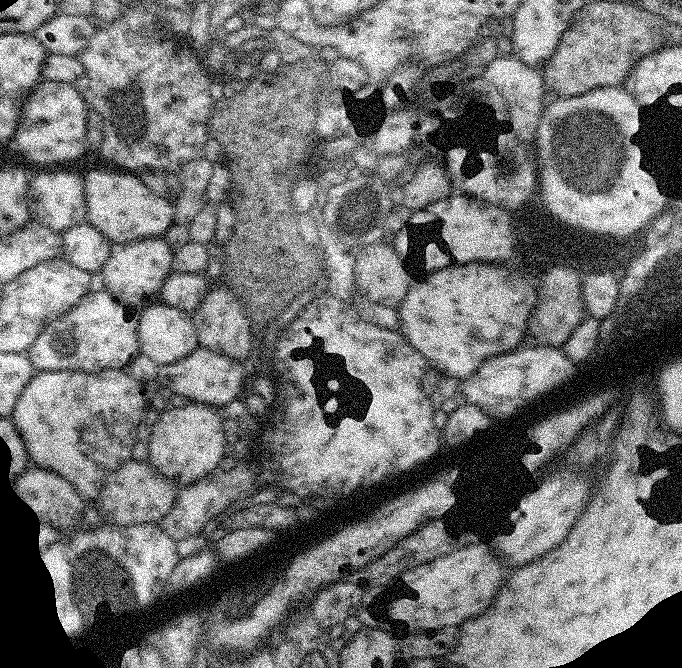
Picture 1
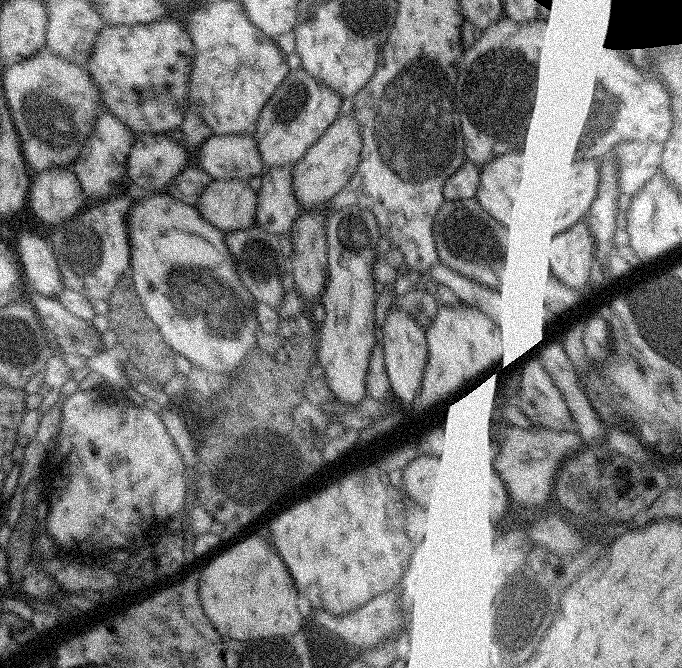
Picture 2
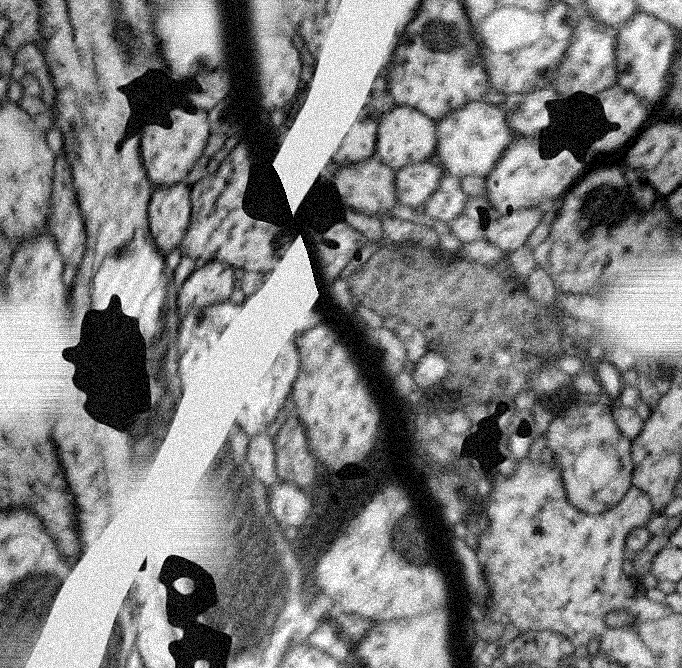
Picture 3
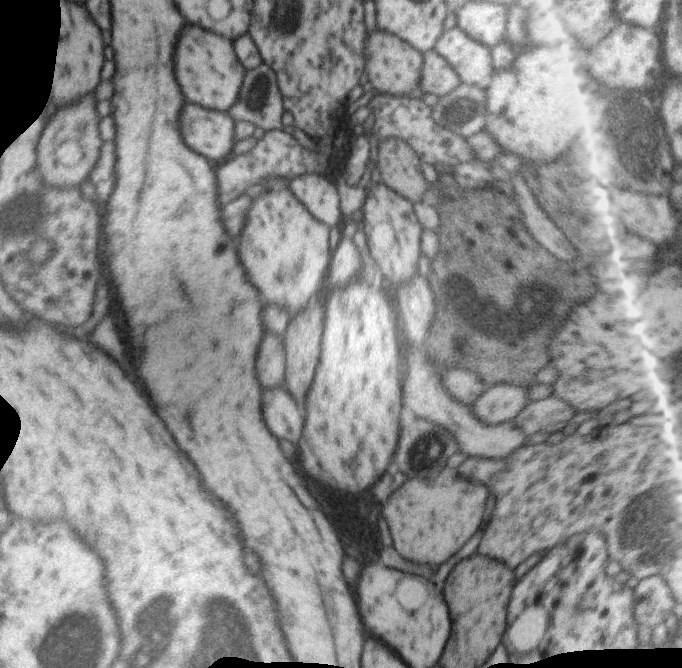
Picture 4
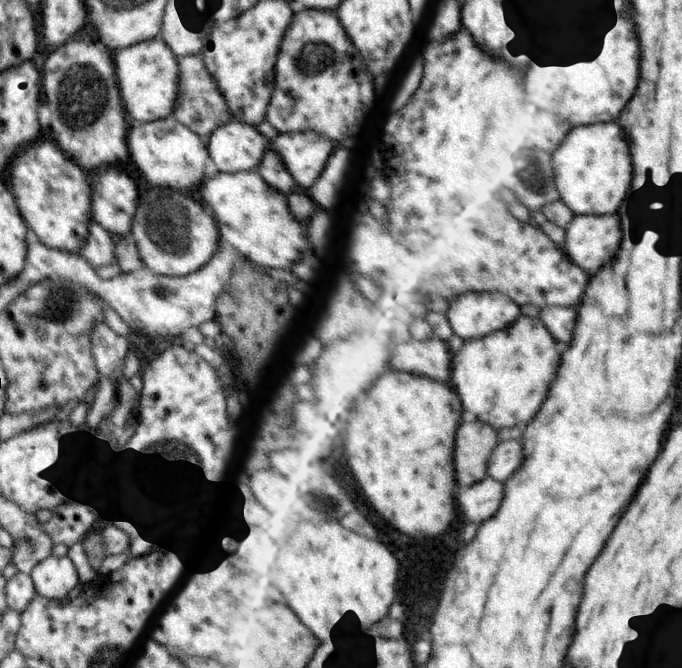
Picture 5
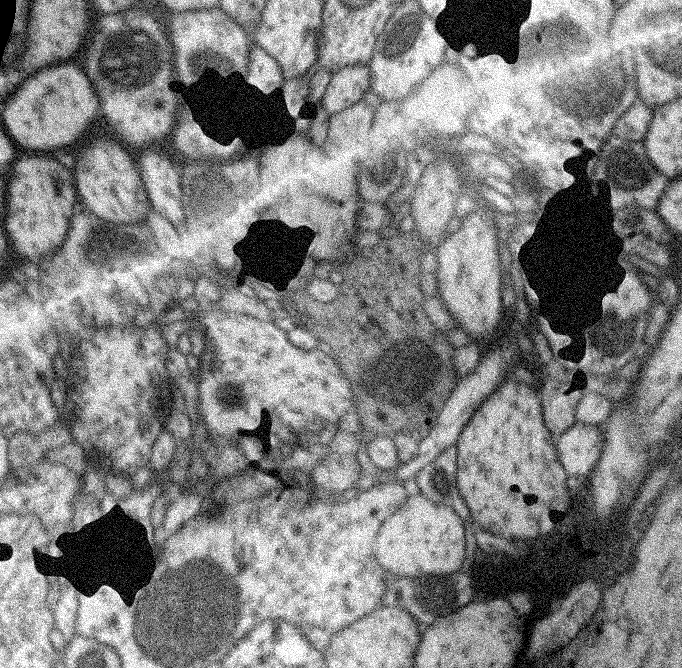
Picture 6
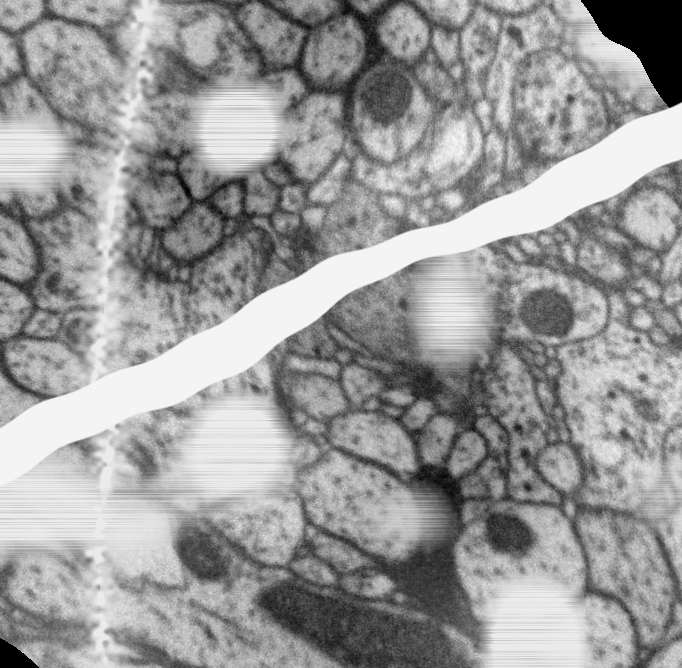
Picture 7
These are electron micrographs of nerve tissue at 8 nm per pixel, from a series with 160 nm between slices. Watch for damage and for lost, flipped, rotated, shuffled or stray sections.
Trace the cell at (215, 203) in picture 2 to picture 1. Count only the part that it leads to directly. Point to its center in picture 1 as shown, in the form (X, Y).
(167, 332)

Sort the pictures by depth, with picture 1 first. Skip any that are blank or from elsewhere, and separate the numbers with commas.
1, 3, 7, 5, 4, 6, 2

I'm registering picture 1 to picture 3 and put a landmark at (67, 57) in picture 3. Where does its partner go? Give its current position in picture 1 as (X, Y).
(308, 615)

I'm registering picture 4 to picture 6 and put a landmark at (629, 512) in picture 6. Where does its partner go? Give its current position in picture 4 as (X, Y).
(204, 456)

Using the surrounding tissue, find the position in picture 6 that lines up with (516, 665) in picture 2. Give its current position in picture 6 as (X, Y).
(606, 600)

